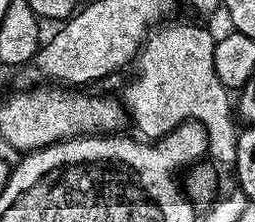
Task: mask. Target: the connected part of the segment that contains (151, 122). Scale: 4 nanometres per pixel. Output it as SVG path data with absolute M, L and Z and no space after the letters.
M176 22L153 30L140 48L134 60L136 76L122 94L127 114L141 131L137 132L148 141L163 139L179 123L200 123L208 134L208 145L214 149L214 155L216 151L220 159L235 160L238 123L230 99L228 103L230 92L214 71L216 39L204 27Z

